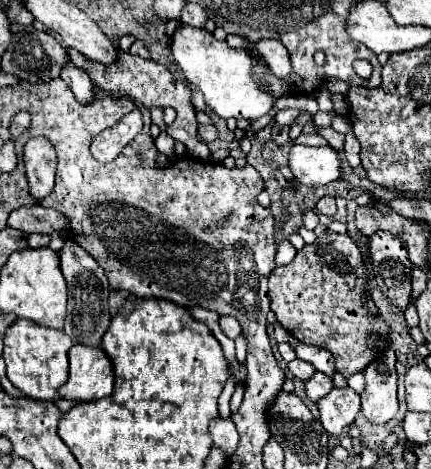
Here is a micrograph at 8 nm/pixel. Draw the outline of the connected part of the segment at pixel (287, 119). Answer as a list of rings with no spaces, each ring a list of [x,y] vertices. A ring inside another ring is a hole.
[[[291,108],[279,110],[275,116],[275,122],[279,122],[281,126],[291,126],[299,114],[301,114],[301,110],[291,110]]]

